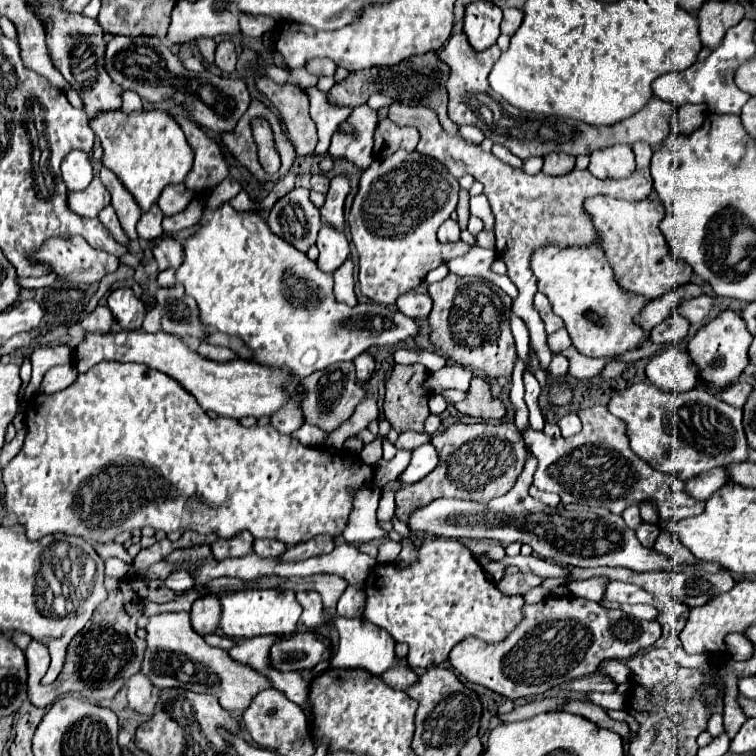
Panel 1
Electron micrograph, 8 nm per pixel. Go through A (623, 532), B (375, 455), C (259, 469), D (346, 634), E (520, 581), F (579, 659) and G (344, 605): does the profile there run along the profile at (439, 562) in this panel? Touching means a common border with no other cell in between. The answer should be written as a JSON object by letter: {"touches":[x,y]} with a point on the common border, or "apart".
{"A":{"touches":[441,536]},"B":"apart","C":"apart","D":{"touches":[380,627]},"E":{"touches":[507,593]},"F":{"touches":[484,640]},"G":{"touches":[365,599]}}

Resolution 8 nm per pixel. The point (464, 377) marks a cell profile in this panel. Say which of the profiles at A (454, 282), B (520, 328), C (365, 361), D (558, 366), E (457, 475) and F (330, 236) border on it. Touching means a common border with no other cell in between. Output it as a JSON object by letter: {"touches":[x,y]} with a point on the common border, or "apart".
{"A":{"touches":[465,366]},"B":"apart","C":"apart","D":"apart","E":"apart","F":"apart"}

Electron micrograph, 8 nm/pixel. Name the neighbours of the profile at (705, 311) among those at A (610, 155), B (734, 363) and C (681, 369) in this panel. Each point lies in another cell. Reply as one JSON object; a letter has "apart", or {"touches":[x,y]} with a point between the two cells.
{"A":"apart","B":{"touches":[708,321]},"C":"apart"}

